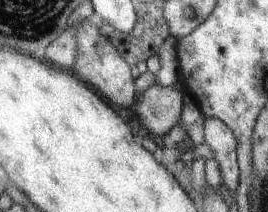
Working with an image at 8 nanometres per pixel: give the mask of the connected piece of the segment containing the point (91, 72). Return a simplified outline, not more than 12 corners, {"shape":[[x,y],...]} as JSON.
{"shape":[[83,19],[72,70],[104,99],[132,109],[131,65]]}

